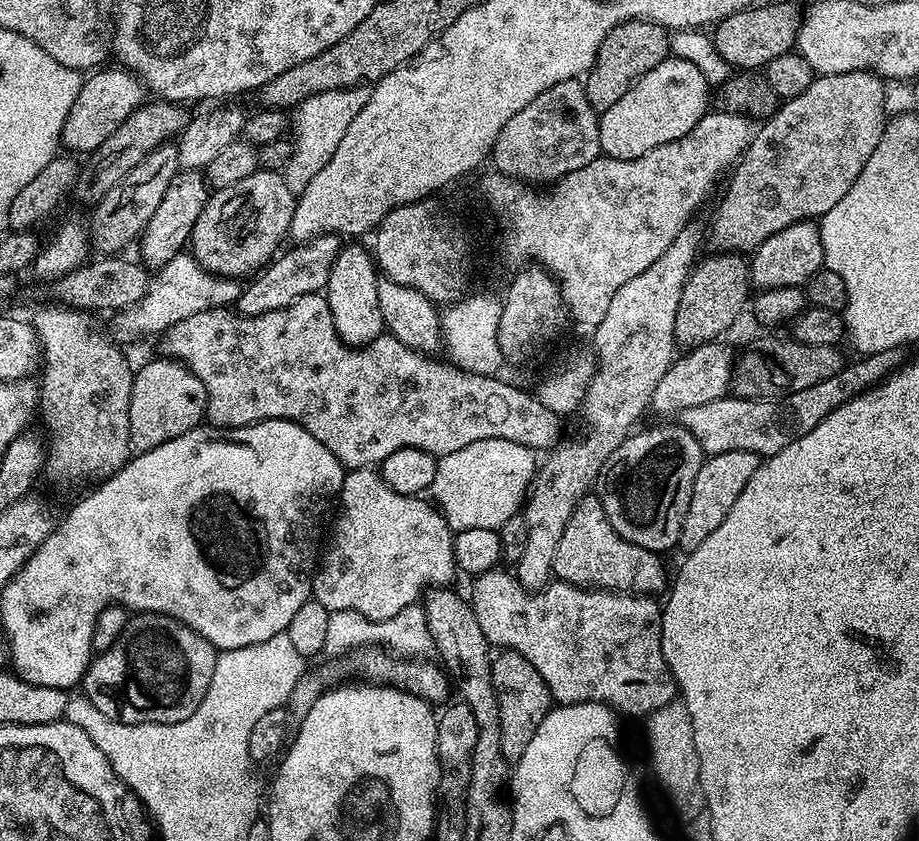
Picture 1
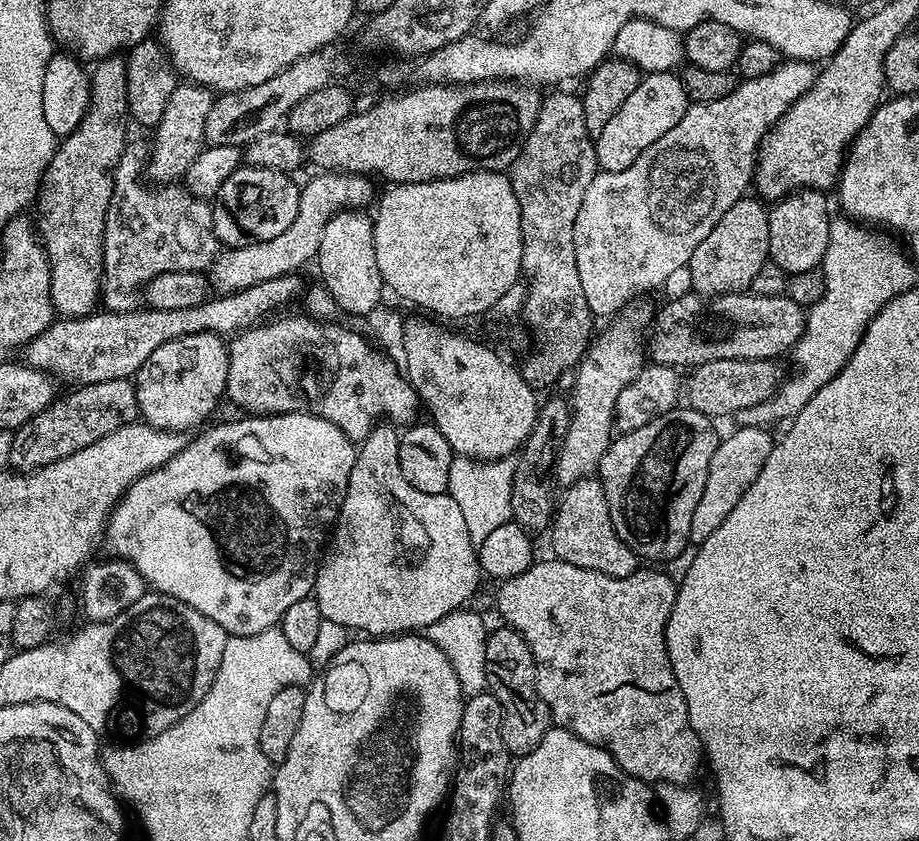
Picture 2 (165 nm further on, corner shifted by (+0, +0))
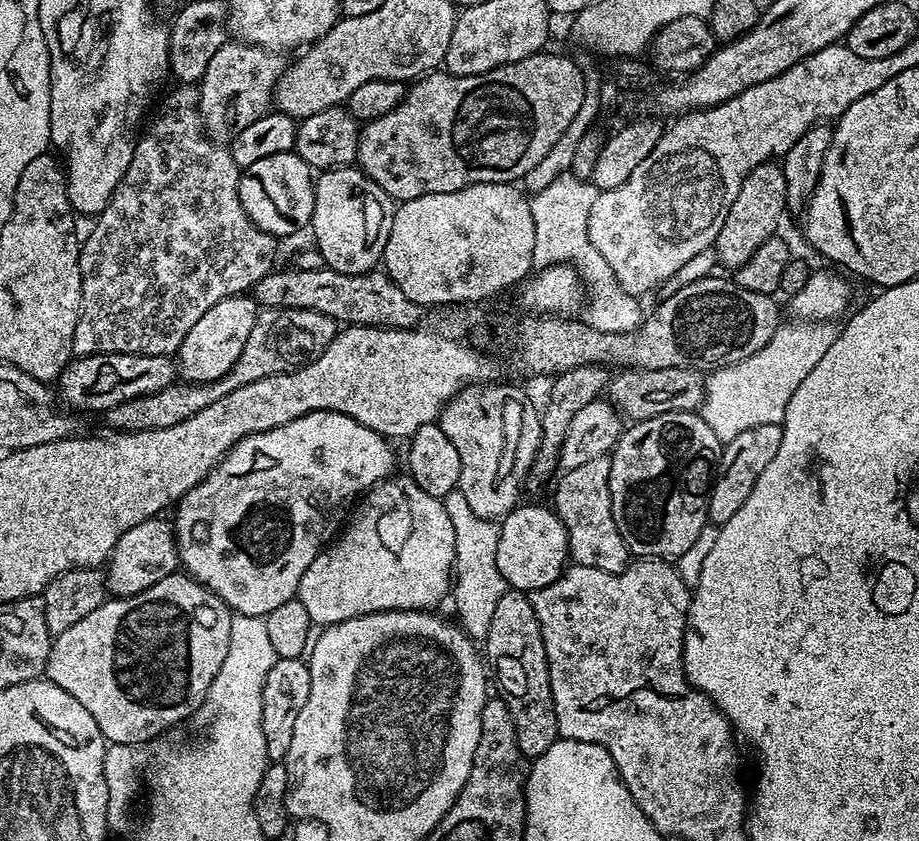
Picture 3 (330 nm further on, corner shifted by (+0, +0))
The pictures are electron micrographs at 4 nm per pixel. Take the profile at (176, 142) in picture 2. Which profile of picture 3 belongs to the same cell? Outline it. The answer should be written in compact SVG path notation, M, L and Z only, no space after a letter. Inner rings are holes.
M225 42L218 50L218 54L214 54L214 58L210 58L210 66L206 66L206 72L198 81L198 103L204 130L213 140L227 141L233 133L246 130L246 126L250 126L250 122L258 122L258 118L269 111L270 105L273 103L272 91L276 89L278 78L284 73L286 67L284 58L281 53L270 52L256 44L243 42Z

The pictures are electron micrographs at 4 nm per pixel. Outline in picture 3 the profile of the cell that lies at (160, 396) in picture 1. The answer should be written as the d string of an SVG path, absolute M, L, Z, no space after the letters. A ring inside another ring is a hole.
M248 294L227 296L222 302L210 306L210 310L194 322L190 334L182 338L178 353L179 375L190 384L205 384L214 382L214 378L222 378L222 374L238 362L238 354L242 354L242 346L246 346L246 338L250 338L250 330L254 330L257 315L258 305Z

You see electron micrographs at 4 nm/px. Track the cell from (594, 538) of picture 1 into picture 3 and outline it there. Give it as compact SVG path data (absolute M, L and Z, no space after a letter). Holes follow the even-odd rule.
M599 456L590 462L582 462L582 466L574 466L574 470L564 472L561 480L555 481L557 484L554 511L562 526L566 526L568 555L572 564L618 574L628 568L630 553L622 534L618 534L618 526L614 522L612 513L611 465L612 461L608 456Z

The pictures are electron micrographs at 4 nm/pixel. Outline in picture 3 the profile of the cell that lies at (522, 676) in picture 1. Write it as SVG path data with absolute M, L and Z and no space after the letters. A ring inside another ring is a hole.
M509 590L502 594L502 598L498 598L488 636L482 641L482 652L494 677L495 687L496 684L500 687L499 695L510 710L510 718L514 718L514 730L522 754L529 758L541 756L550 750L550 746L560 736L560 731L550 694L546 646L542 642L542 630L538 626L529 593Z

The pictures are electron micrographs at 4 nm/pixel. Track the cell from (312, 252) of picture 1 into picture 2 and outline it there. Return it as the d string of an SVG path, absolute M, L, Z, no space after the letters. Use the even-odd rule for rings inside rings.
M279 276L270 282L258 282L246 290L216 294L198 306L186 306L186 310L147 310L134 312L97 311L91 316L73 316L57 319L38 338L26 346L26 363L39 372L47 372L57 381L73 380L73 385L97 384L107 380L127 380L166 342L174 338L186 338L186 334L213 332L225 338L253 327L284 308L302 292L301 277Z

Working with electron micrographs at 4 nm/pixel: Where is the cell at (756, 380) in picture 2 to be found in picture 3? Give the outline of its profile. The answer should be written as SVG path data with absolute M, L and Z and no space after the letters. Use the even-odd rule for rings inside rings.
M692 366L667 368L666 370L646 370L630 368L621 371L621 376L613 375L606 389L606 396L621 417L629 421L658 418L667 412L696 412L704 402L705 377L699 376Z

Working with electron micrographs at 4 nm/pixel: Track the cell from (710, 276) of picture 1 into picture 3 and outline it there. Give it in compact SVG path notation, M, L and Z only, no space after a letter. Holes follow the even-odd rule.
M779 163L759 164L746 174L742 190L738 190L738 198L734 198L734 206L730 206L730 214L726 214L726 222L722 222L722 230L718 230L714 245L714 253L729 270L741 268L762 242L777 235L780 215L786 212L785 194L786 178Z

